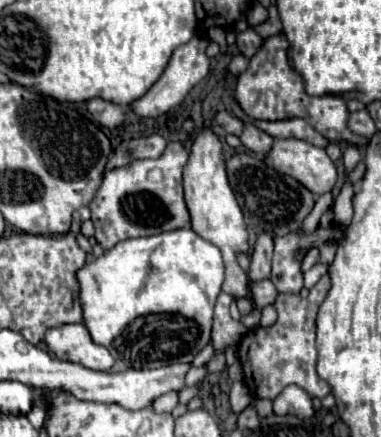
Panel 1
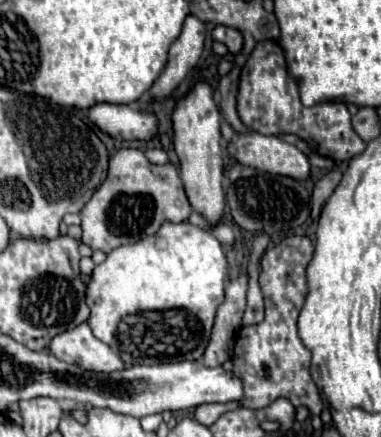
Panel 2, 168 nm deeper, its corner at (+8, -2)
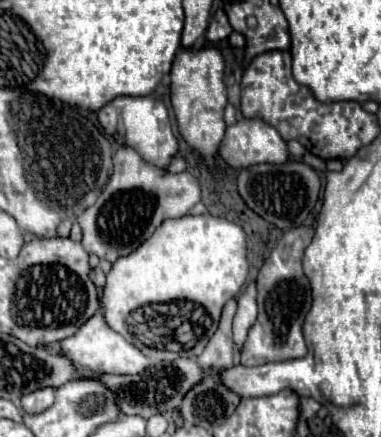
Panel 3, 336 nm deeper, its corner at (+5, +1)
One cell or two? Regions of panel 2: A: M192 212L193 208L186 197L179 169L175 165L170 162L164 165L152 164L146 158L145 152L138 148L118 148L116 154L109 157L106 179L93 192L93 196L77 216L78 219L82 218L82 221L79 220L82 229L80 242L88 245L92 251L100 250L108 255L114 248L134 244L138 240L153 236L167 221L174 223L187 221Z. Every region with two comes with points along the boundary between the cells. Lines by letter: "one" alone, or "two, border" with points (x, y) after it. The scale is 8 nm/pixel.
A: one

